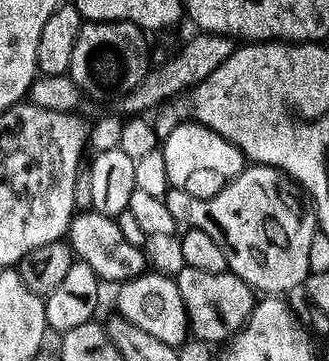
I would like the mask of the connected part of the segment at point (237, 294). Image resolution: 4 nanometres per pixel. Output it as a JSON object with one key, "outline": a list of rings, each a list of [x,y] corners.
{"outline":[[[182,265],[176,273],[180,299],[184,303],[188,333],[195,341],[225,343],[246,324],[256,304],[255,290],[235,273],[196,271],[196,267]]]}

